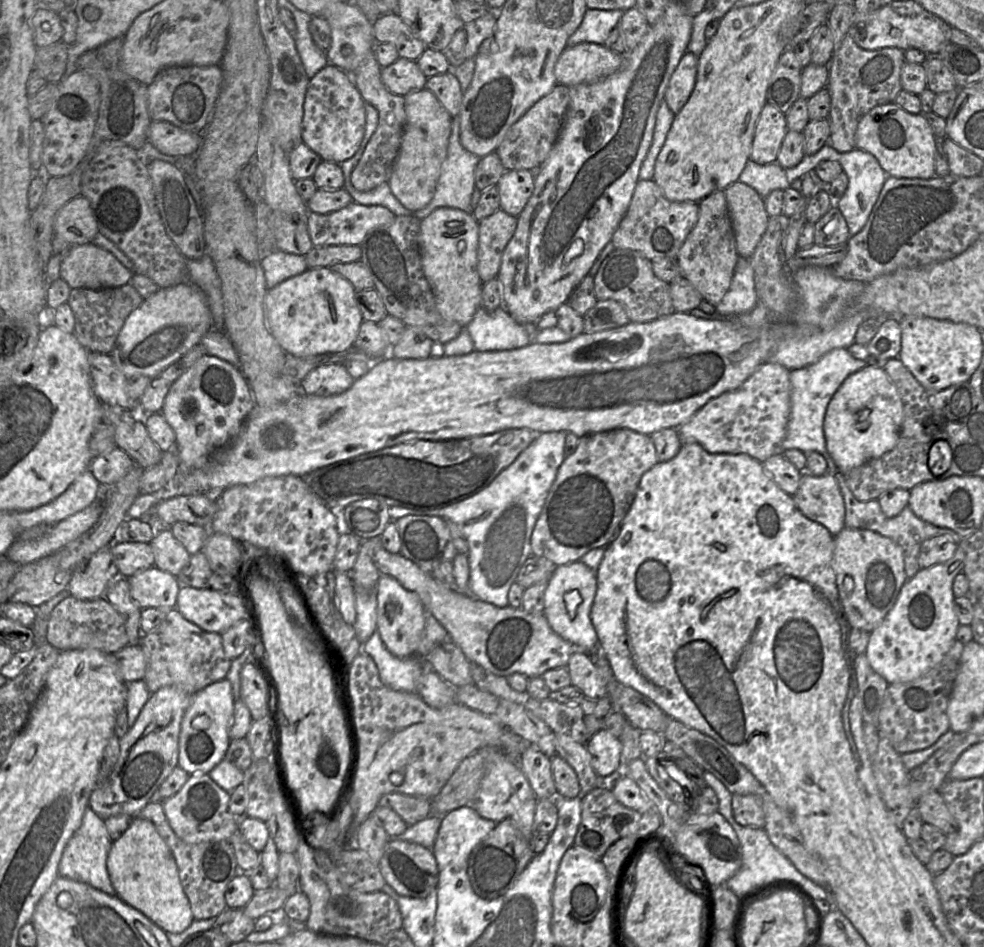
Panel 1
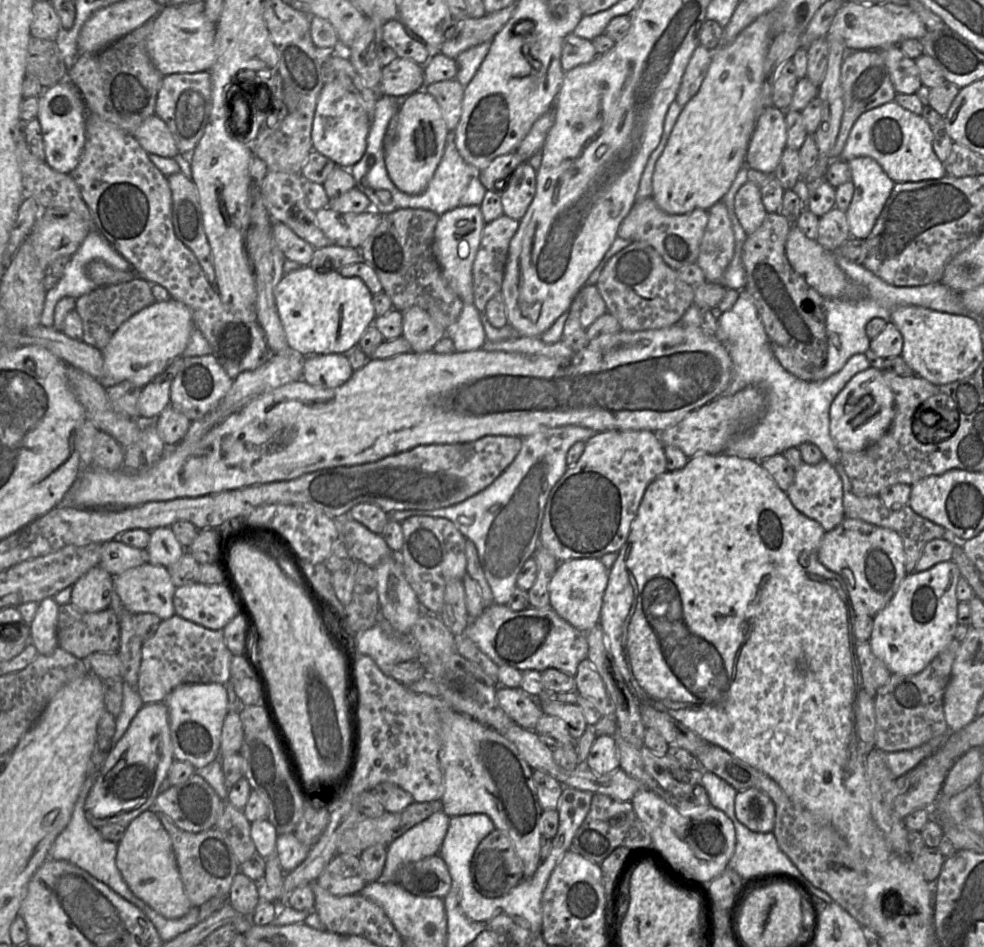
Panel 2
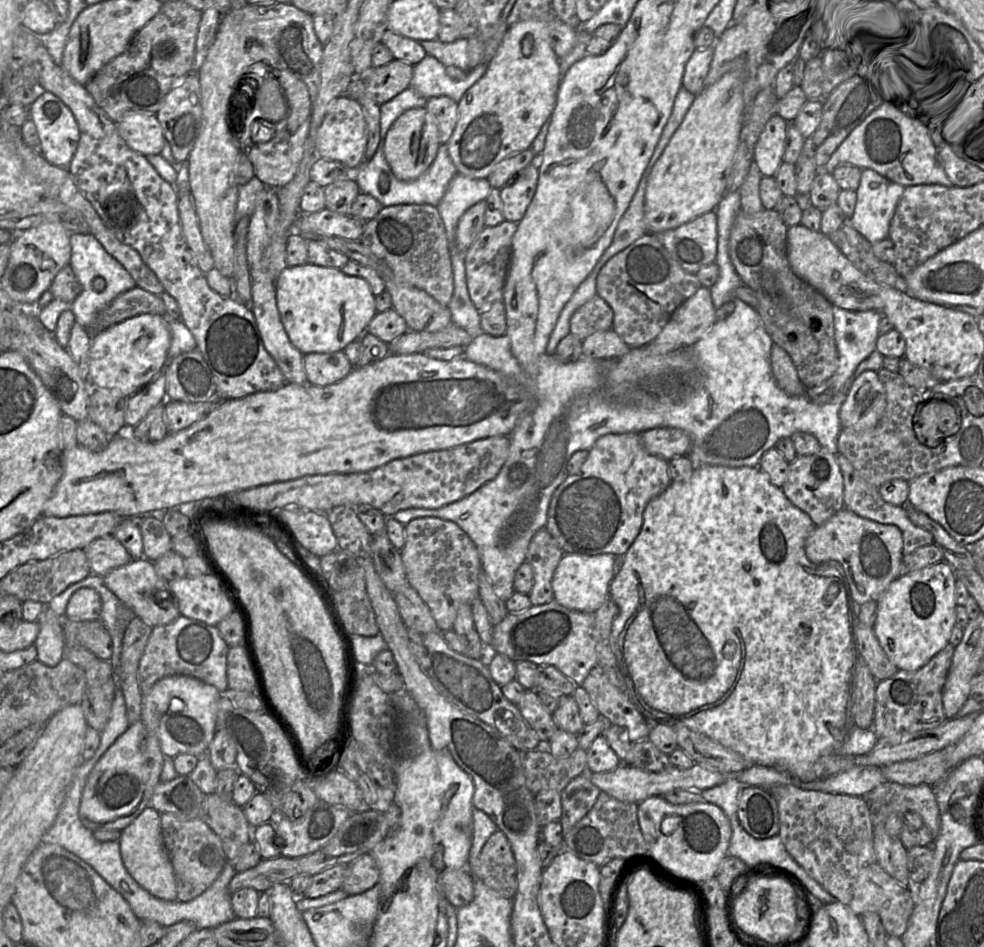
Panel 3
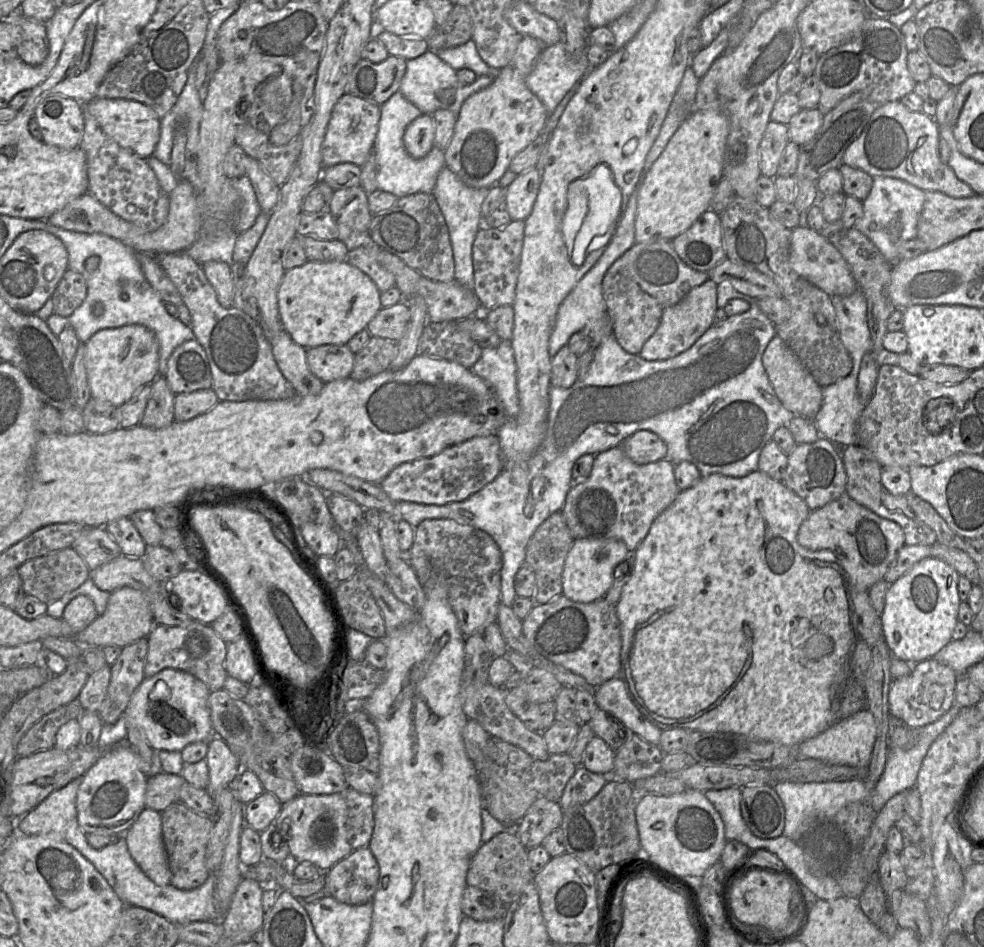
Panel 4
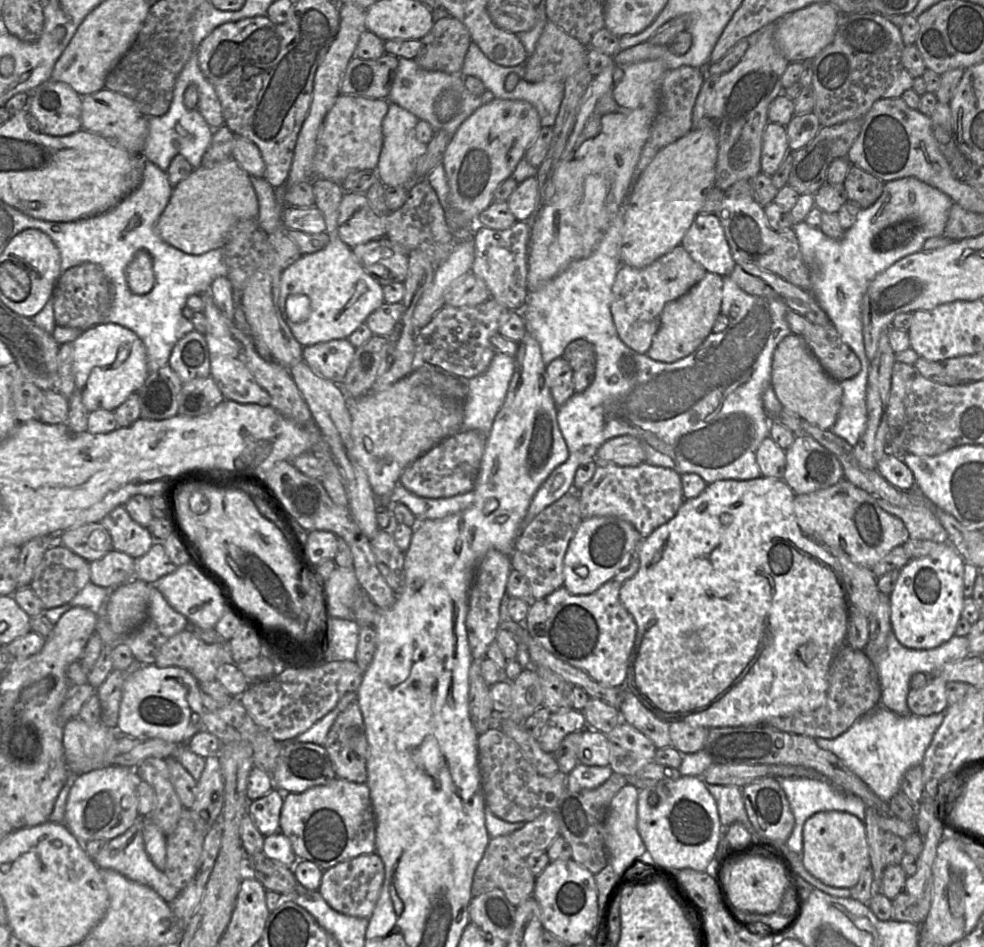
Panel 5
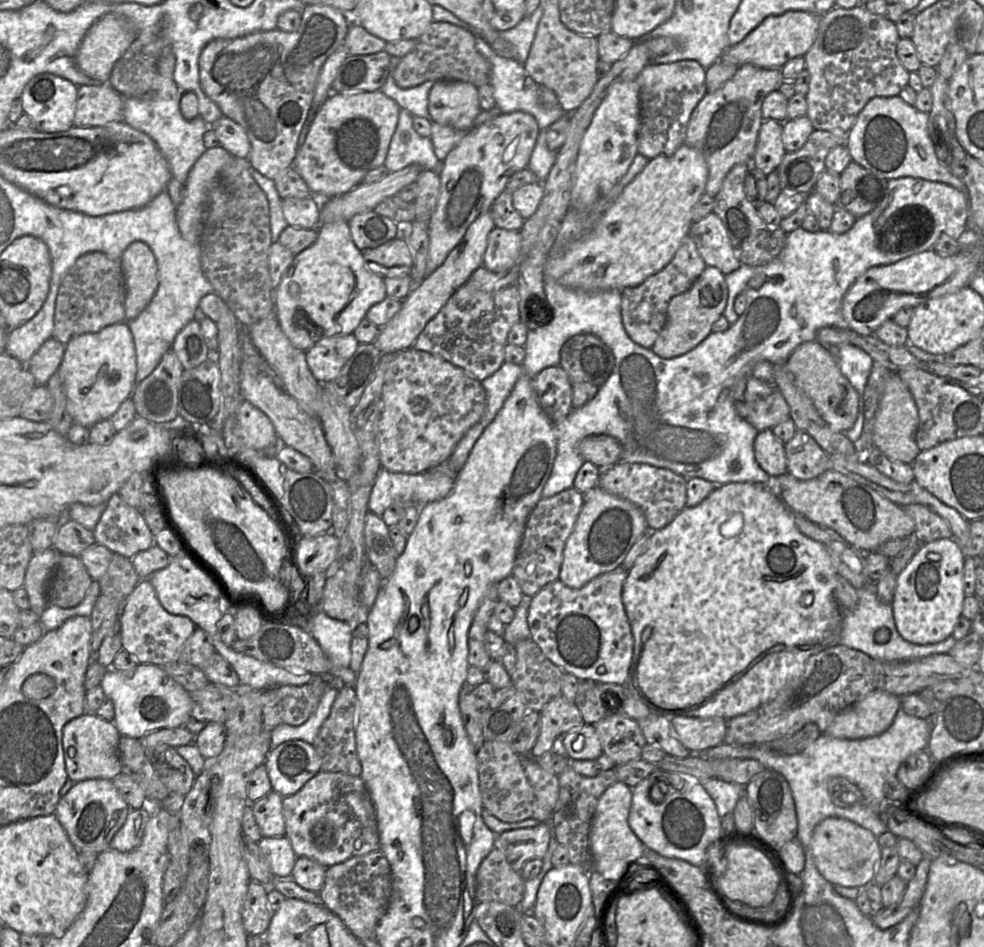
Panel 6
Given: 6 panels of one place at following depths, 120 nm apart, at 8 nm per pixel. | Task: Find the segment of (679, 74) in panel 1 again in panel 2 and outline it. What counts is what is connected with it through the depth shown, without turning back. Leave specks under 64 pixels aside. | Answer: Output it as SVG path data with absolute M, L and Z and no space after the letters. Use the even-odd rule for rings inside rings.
M699 45L694 50L683 74L675 101L685 106L699 91L705 79L711 60L712 51Z

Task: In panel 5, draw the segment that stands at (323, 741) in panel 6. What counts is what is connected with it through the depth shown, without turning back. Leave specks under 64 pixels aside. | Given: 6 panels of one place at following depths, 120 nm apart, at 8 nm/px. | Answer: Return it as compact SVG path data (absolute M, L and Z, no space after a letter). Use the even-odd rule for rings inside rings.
M357 701L342 711L323 744L337 778L362 784L367 781L367 738Z

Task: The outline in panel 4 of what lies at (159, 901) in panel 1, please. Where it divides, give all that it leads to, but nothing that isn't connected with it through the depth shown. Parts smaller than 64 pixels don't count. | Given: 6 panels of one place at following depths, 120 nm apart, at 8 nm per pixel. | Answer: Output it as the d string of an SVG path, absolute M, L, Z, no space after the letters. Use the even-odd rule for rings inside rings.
M144 808L124 834L129 853L141 870L157 885L171 882L171 870L162 834L161 812Z

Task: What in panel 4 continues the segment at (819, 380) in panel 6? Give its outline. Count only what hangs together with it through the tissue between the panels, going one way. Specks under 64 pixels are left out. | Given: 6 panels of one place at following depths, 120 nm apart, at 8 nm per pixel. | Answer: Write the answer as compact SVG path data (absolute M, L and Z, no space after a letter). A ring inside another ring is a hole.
M775 336L769 342L763 354L762 363L782 405L795 416L814 420L822 404L822 387L817 384L795 353L781 338Z

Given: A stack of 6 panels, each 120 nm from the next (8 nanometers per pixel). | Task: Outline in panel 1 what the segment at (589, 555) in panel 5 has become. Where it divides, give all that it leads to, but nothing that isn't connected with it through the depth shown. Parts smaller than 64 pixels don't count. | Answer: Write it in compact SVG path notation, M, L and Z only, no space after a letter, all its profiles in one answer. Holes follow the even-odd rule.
M578 560L556 566L544 592L543 614L552 630L585 652L590 652L598 646L597 633L590 618L596 590L596 572Z

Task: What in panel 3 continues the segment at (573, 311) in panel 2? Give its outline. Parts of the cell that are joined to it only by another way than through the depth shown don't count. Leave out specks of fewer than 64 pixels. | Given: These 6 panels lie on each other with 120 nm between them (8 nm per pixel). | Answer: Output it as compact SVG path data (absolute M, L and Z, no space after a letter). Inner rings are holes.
M596 294L573 314L570 333L583 341L595 332L612 329L613 317L611 307Z

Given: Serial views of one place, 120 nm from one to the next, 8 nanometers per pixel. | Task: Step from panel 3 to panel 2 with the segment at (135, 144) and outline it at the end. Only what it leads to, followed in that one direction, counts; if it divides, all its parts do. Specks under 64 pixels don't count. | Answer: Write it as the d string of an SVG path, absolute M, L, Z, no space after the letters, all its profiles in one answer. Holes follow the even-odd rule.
M155 114L140 124L133 137L146 153L165 158L173 158L179 153L169 128Z

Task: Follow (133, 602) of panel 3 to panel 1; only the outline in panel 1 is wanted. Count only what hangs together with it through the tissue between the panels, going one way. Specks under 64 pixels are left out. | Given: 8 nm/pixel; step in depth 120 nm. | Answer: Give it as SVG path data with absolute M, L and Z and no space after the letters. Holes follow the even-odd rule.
M153 566L127 578L130 593L141 608L175 608L180 583L176 576Z

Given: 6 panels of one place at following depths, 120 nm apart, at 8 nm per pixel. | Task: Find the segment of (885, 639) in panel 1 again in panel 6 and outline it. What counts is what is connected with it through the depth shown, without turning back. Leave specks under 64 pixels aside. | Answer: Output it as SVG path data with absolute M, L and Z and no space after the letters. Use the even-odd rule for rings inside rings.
M952 538L922 544L907 566L897 576L892 600L897 631L907 642L935 644L952 635L962 616L964 560L961 547Z

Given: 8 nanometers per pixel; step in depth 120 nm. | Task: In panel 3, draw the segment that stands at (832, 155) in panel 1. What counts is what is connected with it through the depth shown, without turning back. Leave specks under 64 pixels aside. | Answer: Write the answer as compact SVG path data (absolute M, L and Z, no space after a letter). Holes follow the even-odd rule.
M862 169L856 190L856 207L848 222L871 243L887 239L904 189L904 186L890 181L875 170Z

